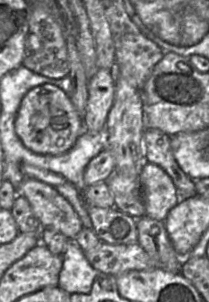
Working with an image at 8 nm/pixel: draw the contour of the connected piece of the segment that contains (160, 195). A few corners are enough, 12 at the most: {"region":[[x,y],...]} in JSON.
{"region":[[147,162],[140,181],[145,215],[164,221],[181,199],[172,179]]}

